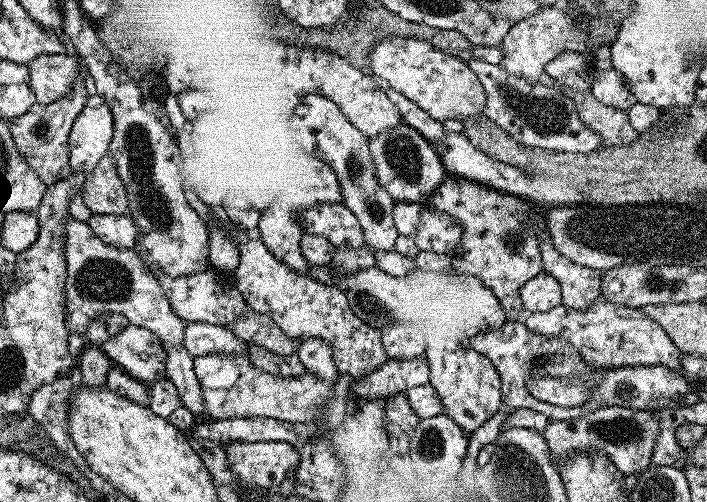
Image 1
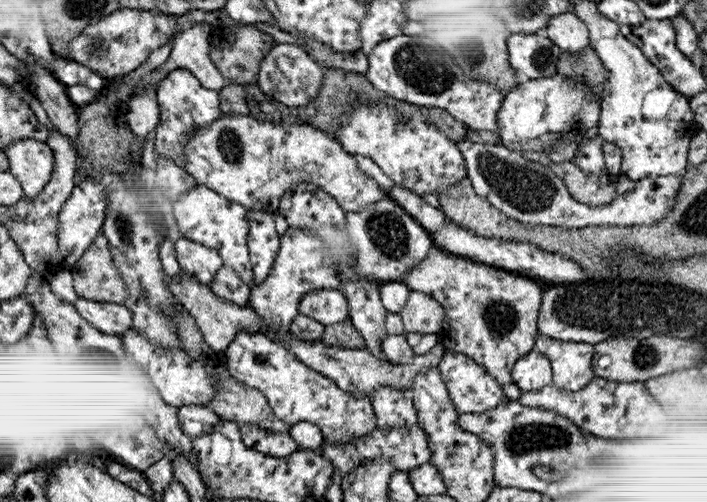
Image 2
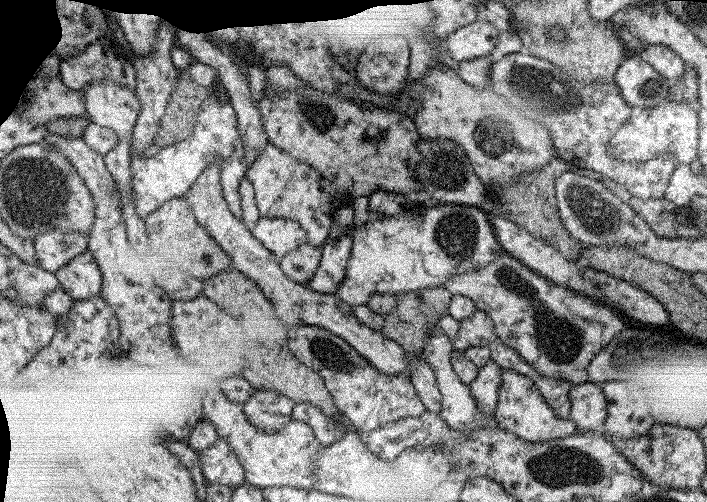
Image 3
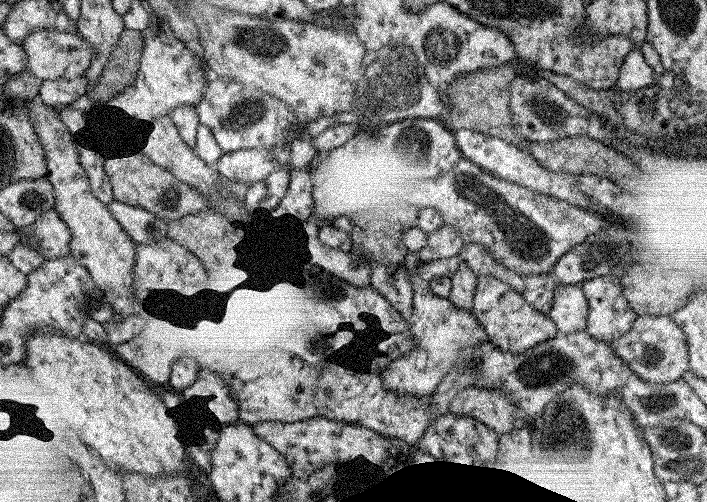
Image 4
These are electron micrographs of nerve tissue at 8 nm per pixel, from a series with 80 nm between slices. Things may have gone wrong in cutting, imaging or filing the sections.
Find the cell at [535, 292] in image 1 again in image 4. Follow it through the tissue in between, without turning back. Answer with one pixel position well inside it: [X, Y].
[570, 311]

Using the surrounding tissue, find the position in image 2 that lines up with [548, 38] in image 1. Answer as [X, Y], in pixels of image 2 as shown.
[528, 115]

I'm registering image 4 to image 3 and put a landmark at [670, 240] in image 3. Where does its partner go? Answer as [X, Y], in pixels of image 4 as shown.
[625, 132]

